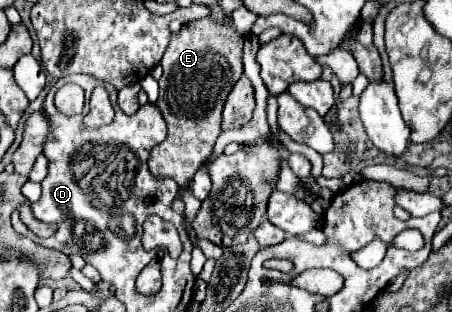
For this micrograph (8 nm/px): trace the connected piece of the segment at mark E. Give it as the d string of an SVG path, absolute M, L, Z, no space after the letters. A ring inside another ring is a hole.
M208 17L190 21L178 33L172 35L170 45L160 61L160 65L164 67L164 73L160 77L160 99L156 101L156 107L162 111L162 117L168 125L168 135L164 143L154 147L150 153L148 167L154 177L172 177L178 183L178 187L188 187L194 173L212 155L214 143L222 131L220 125L222 125L222 109L224 109L226 97L242 75L242 43L244 43L244 37L238 35L232 27L218 25L210 21Z

